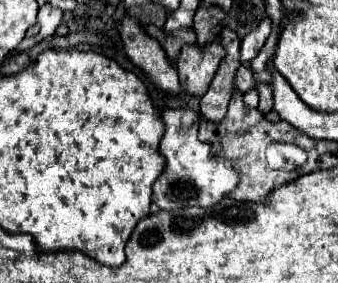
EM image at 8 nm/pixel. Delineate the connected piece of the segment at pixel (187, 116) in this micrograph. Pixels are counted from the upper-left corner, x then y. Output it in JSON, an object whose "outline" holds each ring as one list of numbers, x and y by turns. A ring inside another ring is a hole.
{"outline":[[187,108,165,110,163,120,167,124,167,130,161,138,159,150,167,158,167,166,153,184,153,202,161,210,181,210,185,206,209,208,229,198,229,194,241,182,241,174,233,170,233,164,227,158,215,156,209,142,199,142,197,112]]}

